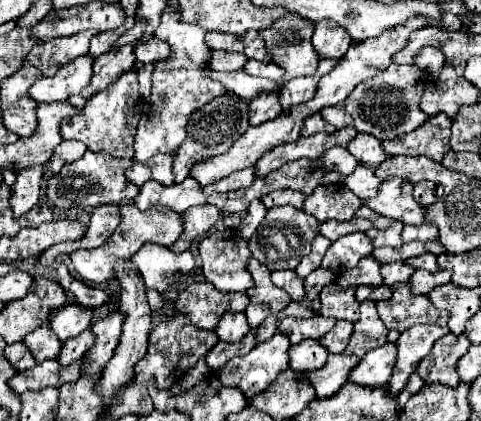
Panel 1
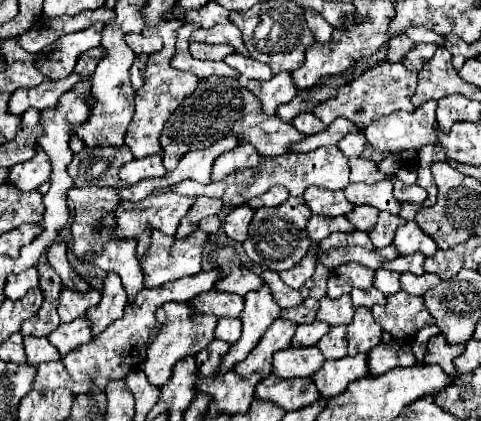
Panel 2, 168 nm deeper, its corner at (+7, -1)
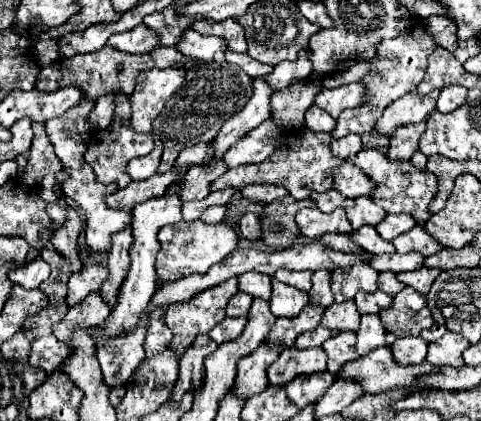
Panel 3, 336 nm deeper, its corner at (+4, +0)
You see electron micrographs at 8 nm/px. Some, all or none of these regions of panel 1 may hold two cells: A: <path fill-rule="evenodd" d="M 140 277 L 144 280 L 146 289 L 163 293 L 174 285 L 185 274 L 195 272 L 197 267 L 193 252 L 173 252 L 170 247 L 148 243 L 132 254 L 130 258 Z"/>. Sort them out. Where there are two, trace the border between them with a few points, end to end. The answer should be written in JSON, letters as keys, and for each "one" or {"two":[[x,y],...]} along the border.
{"A":"one"}

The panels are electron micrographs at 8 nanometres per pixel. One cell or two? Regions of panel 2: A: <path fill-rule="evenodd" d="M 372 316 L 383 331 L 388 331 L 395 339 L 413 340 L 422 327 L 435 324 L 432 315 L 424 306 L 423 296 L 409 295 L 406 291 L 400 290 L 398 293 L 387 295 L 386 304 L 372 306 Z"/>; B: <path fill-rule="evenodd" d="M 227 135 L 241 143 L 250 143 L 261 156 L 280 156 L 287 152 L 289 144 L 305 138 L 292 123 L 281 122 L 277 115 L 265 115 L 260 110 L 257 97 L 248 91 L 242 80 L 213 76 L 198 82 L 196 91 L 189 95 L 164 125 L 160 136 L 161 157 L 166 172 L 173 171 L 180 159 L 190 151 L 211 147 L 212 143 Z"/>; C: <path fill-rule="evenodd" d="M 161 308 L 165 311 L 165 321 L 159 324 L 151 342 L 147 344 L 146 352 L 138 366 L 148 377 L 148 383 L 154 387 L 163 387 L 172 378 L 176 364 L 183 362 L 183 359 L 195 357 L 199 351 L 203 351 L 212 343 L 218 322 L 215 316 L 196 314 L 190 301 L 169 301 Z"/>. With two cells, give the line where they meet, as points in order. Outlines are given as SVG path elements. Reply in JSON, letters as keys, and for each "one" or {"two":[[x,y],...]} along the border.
{"A":"one","B":"one","C":"one"}

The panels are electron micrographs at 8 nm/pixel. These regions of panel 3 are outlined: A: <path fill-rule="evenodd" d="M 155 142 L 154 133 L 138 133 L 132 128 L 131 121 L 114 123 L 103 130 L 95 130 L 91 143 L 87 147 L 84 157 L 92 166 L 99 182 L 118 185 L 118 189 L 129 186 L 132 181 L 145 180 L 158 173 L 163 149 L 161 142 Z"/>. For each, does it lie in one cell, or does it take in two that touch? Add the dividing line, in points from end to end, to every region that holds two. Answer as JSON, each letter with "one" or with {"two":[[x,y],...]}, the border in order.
{"A":{"two":[[154,145],[149,153],[133,158],[126,166],[126,172],[132,180]]}}

